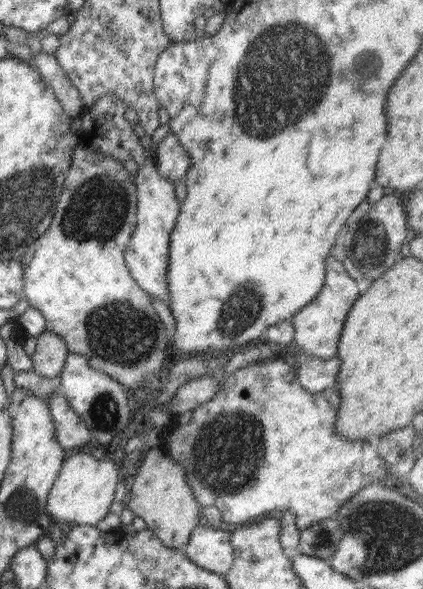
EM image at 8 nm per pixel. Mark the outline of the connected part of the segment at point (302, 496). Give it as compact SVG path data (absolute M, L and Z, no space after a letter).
M268 358L261 360L261 363L254 362L247 365L247 367L237 369L235 373L222 379L220 390L207 403L196 406L188 423L181 425L173 420L169 424L167 430L162 433L162 446L160 447L170 455L173 461L180 463L184 467L186 482L190 485L195 500L203 508L215 506L221 512L226 527L232 524L244 524L246 521L253 523L264 520L267 517L278 516L285 510L291 510L295 514L295 525L302 530L337 513L339 507L343 503L347 503L363 486L381 482L405 490L405 483L402 478L392 475L387 470L383 458L378 454L374 440L360 439L357 441L356 439L346 439L346 437L340 437L336 433L334 427L340 395L337 394L335 388L327 388L317 393L311 393L298 384L297 367L293 367L287 361L270 361Z

